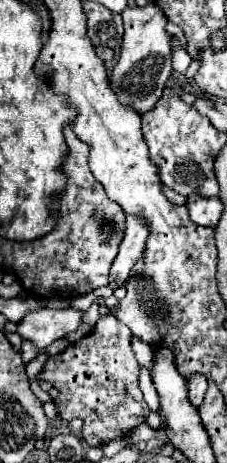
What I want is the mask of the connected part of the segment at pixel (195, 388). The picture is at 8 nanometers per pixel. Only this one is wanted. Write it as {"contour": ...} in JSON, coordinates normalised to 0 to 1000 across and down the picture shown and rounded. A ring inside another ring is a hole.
{"contour":[[[846,808],[819,825],[828,825],[828,855],[837,855],[837,868],[872,881],[872,873],[890,868],[890,855],[907,851],[916,821],[907,821],[899,808]]]}

